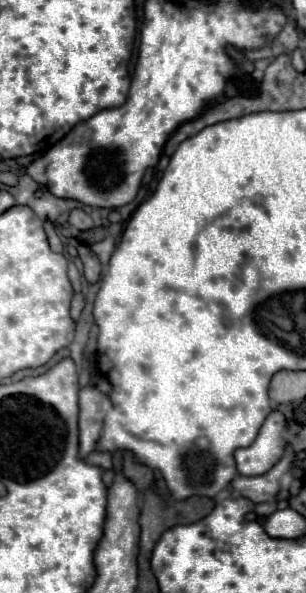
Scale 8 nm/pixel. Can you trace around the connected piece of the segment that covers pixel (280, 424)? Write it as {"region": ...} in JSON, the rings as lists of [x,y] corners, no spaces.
{"region":[[[273,408],[267,420],[263,422],[255,442],[235,452],[237,472],[243,476],[261,476],[271,470],[287,448],[287,440],[283,438],[287,428],[289,424],[285,414]]]}

